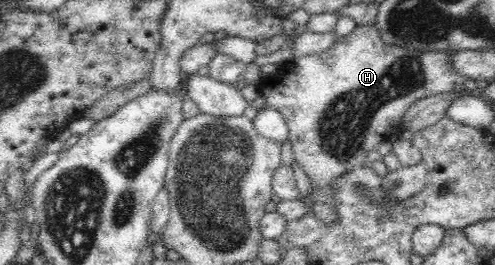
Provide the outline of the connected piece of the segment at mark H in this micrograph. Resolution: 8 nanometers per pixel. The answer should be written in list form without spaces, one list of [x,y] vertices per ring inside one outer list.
[[[376,24],[370,25],[356,25],[354,29],[345,36],[336,37],[334,43],[322,51],[322,53],[315,53],[312,55],[303,55],[297,58],[292,58],[291,60],[285,61],[280,64],[278,70],[268,76],[262,76],[262,80],[257,86],[259,89],[259,95],[266,99],[266,107],[277,109],[284,118],[286,125],[288,126],[288,138],[293,149],[293,159],[298,161],[302,169],[307,173],[309,180],[311,181],[311,187],[314,188],[313,198],[311,199],[312,205],[311,209],[316,214],[316,217],[320,218],[320,221],[324,223],[332,223],[336,219],[336,208],[334,208],[334,195],[332,189],[330,189],[330,183],[340,177],[342,173],[350,171],[352,167],[358,167],[358,165],[366,164],[366,153],[368,151],[376,150],[378,143],[384,143],[384,141],[389,141],[391,137],[399,136],[402,133],[400,127],[400,117],[402,113],[410,107],[411,103],[418,101],[419,99],[443,94],[451,91],[461,91],[464,92],[470,86],[470,84],[463,79],[460,75],[457,75],[455,71],[450,70],[450,55],[453,52],[417,52],[414,49],[400,48],[394,45],[384,44],[382,38],[378,36],[376,32]]]

